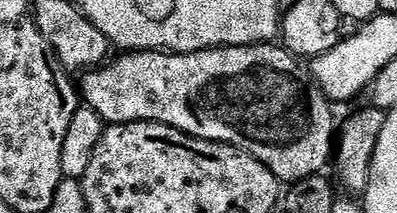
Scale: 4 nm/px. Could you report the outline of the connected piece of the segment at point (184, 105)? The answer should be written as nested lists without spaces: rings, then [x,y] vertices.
[[[279,44],[229,45],[197,53],[128,51],[114,61],[95,71],[85,72],[84,82],[78,85],[83,104],[108,125],[153,121],[182,131],[188,137],[232,145],[265,165],[281,183],[317,176],[323,170],[320,168],[327,161],[329,164],[333,156],[333,106],[319,89],[310,88],[305,70],[304,73],[300,70],[301,62]]]

